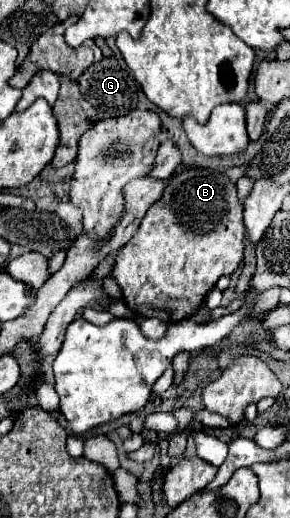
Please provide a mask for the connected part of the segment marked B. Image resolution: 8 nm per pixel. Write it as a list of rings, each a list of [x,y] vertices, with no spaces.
[[[186,169],[168,179],[162,197],[148,209],[134,237],[118,251],[112,267],[112,277],[122,289],[126,305],[142,315],[156,317],[164,323],[178,323],[190,319],[206,299],[206,293],[216,287],[222,275],[232,275],[244,259],[246,227],[242,221],[242,203],[238,199],[236,183],[224,173],[210,169]]]

